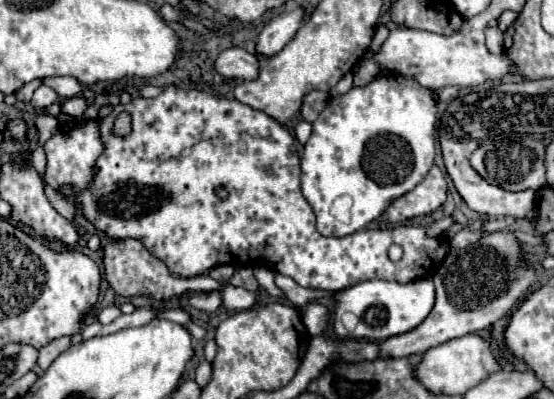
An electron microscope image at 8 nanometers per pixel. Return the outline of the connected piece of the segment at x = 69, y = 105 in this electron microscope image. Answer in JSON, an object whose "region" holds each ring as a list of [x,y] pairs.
{"region":[[[73,96],[61,104],[61,110],[71,114],[73,118],[79,118],[87,110],[87,106],[89,106],[89,100],[85,96]]]}

